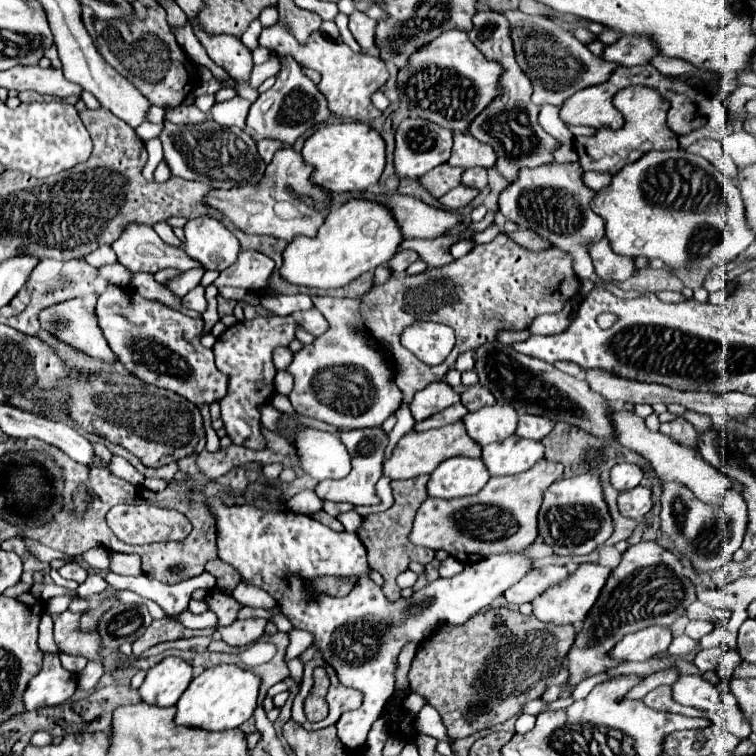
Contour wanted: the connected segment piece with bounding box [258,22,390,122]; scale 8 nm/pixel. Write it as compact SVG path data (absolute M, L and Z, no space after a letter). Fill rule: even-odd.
M280 22L262 28L258 42L260 46L268 48L276 56L292 56L300 66L318 70L322 76L318 88L322 90L322 94L328 96L328 106L336 116L356 120L356 122L372 122L382 116L382 112L372 104L372 94L378 92L390 78L390 72L382 58L364 52L356 54L350 50L348 44L334 42L322 32L312 32L306 42L298 42L294 34Z

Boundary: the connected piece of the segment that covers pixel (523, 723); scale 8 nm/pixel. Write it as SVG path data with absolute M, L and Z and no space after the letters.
M520 714L518 720L516 720L516 734L522 734L522 732L528 732L536 722L536 716L530 716L530 714Z

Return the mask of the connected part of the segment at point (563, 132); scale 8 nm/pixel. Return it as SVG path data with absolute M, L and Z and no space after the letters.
M544 104L542 106L542 110L540 110L540 126L552 136L552 138L558 138L558 142L560 144L568 144L568 142L572 142L572 134L570 134L570 130L566 128L566 124L560 120L560 116L558 116L558 106L554 106L554 104Z

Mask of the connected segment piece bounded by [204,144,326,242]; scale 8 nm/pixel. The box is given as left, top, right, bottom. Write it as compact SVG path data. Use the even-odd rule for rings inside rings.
M284 144L284 148L280 148L274 160L268 164L262 182L258 182L256 186L236 186L230 190L214 188L204 196L204 202L222 212L234 226L238 226L246 234L266 234L290 242L298 234L312 236L314 232L318 232L320 224L326 218L326 190L314 186L310 182L310 174L312 166L308 166L292 146ZM294 194L308 194L316 206L310 208L302 204Z

